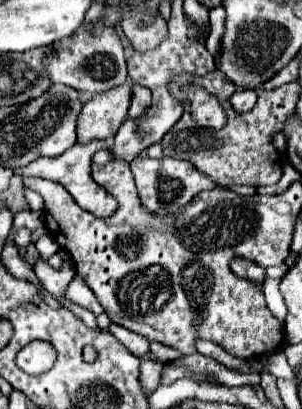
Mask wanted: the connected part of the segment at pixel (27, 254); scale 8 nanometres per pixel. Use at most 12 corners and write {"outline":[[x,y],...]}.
{"outline":[[35,245],[19,247],[17,251],[31,267],[41,259]]}

